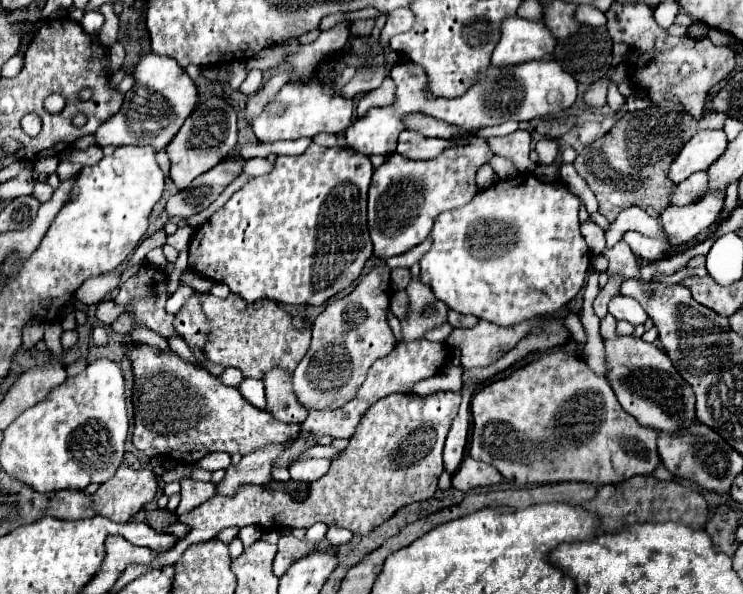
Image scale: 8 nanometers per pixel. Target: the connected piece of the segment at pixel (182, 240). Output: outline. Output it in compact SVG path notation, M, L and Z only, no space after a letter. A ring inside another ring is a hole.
M191 227L178 228L176 233L168 235L166 244L173 246L177 251L187 250L194 230Z

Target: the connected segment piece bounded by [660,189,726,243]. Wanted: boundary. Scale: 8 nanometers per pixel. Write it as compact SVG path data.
M714 189L692 205L686 205L686 207L672 205L666 211L662 211L660 215L662 225L670 235L676 237L678 243L682 241L688 243L716 221L724 205L724 197L726 197L724 189Z

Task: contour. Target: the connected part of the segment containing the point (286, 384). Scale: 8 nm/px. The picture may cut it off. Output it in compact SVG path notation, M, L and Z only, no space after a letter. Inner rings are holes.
M270 371L264 379L264 387L266 387L266 411L284 423L302 423L308 415L308 411L304 407L300 407L300 403L296 403L296 395L292 395L292 377L286 371Z

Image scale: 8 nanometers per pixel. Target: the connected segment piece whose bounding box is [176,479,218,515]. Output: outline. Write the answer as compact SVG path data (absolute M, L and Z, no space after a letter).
M184 479L184 481L180 481L180 485L180 503L176 509L176 515L192 511L202 501L212 497L216 493L216 487L218 487L212 481L194 481L194 479Z

